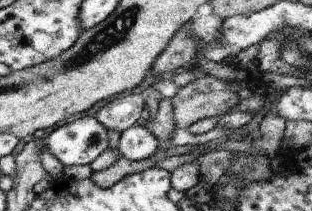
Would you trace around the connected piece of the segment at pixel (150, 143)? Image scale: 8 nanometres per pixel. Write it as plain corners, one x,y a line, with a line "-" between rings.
133,123
130,128
121,132
118,148
119,154
134,162
152,156
158,149
158,140
143,126

